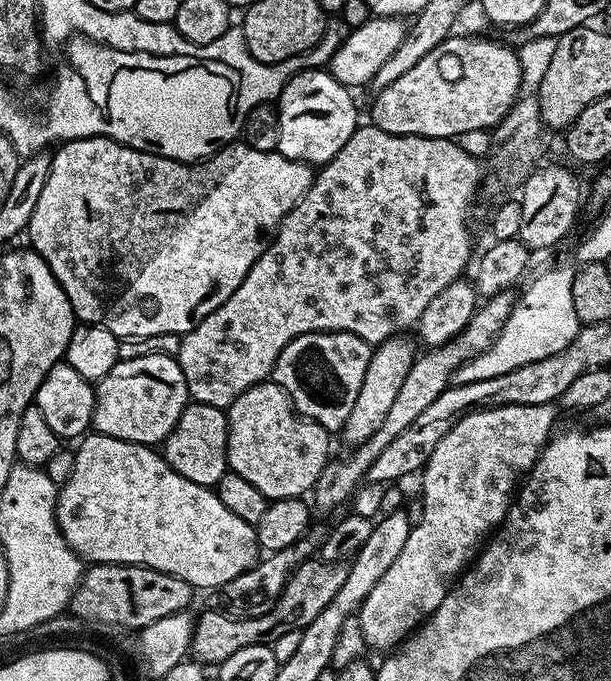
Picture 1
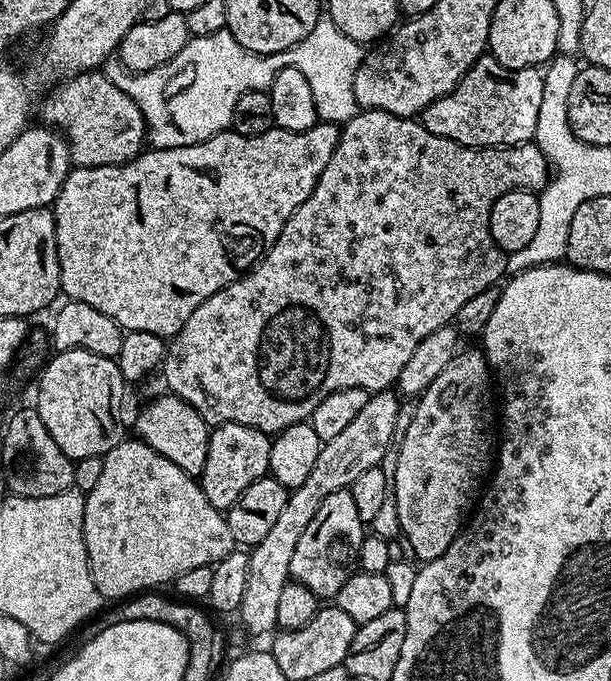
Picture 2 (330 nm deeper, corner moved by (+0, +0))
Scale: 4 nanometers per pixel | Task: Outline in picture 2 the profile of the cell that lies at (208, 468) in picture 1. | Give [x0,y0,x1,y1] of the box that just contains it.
[198,422,272,510]

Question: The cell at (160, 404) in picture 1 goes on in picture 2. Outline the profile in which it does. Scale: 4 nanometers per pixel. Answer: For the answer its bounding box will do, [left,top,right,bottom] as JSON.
[135,394,210,478]

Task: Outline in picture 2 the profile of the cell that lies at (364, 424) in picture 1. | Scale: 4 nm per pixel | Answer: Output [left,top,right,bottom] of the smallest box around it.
[290,488,366,598]

